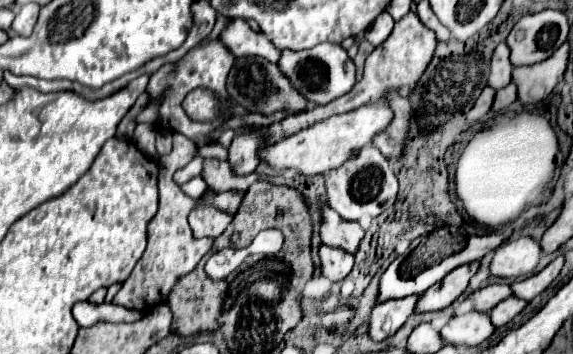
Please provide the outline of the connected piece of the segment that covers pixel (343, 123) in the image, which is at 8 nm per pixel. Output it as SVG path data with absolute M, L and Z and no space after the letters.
M372 103L364 105L360 109L334 115L330 119L324 119L322 123L316 123L314 127L308 127L292 137L286 137L284 141L276 145L266 145L262 149L262 161L270 163L274 169L298 169L302 175L322 175L330 169L338 169L348 159L356 157L362 147L370 145L374 137L392 123L392 109L386 103Z

